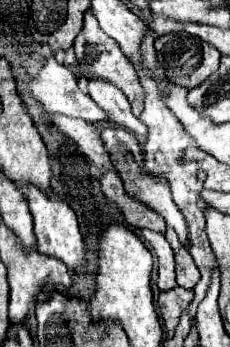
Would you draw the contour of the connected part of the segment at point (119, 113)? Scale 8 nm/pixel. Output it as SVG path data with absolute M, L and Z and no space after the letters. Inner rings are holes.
M87 79L87 93L115 125L121 125L139 137L147 135L147 127L131 113L127 97L113 83L107 83L105 79Z

